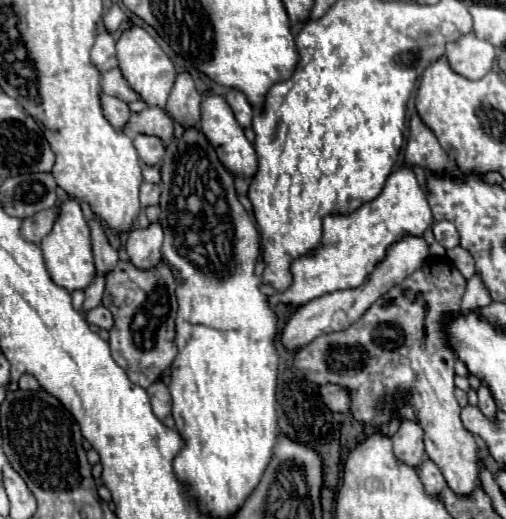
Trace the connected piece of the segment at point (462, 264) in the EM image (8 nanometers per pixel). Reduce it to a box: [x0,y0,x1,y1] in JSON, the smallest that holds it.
[446,246,474,280]

